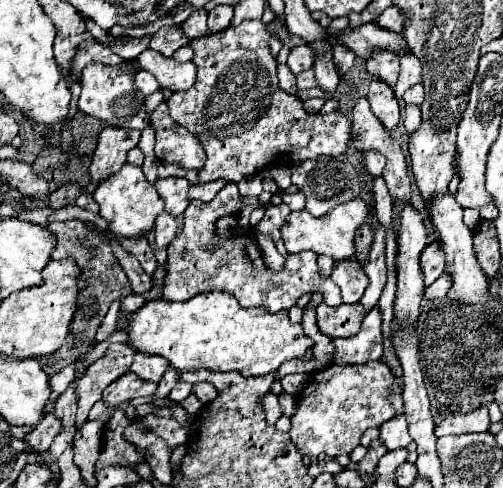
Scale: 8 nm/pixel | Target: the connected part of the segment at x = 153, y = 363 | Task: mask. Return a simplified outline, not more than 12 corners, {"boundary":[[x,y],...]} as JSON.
{"boundary":[[137,354],[131,366],[139,378],[161,382],[169,362]]}

